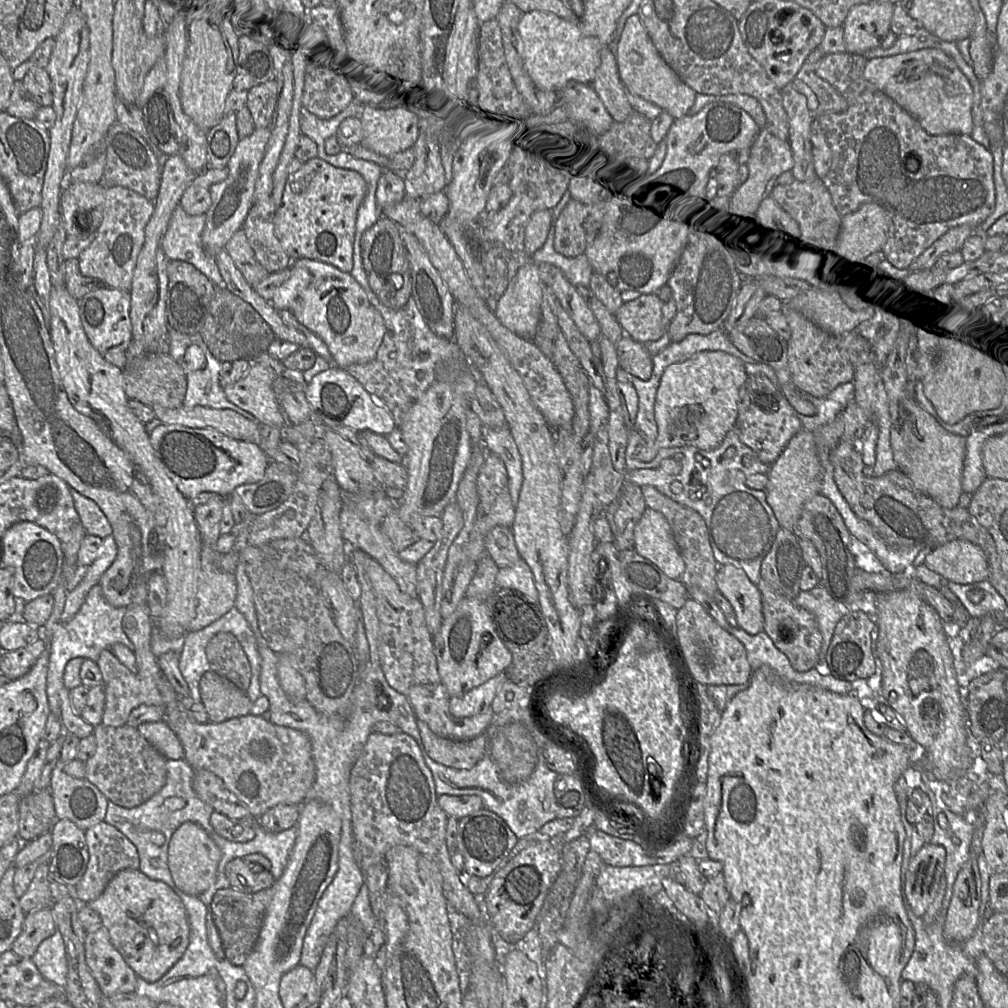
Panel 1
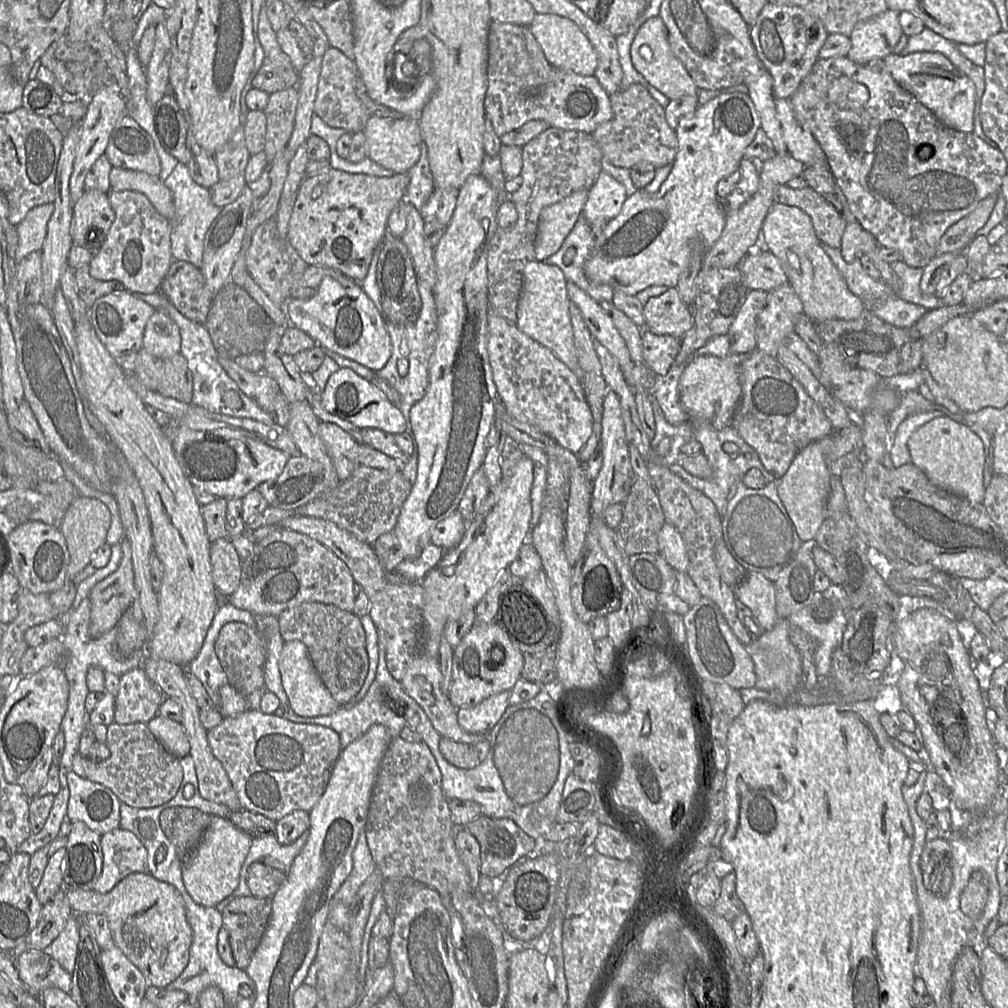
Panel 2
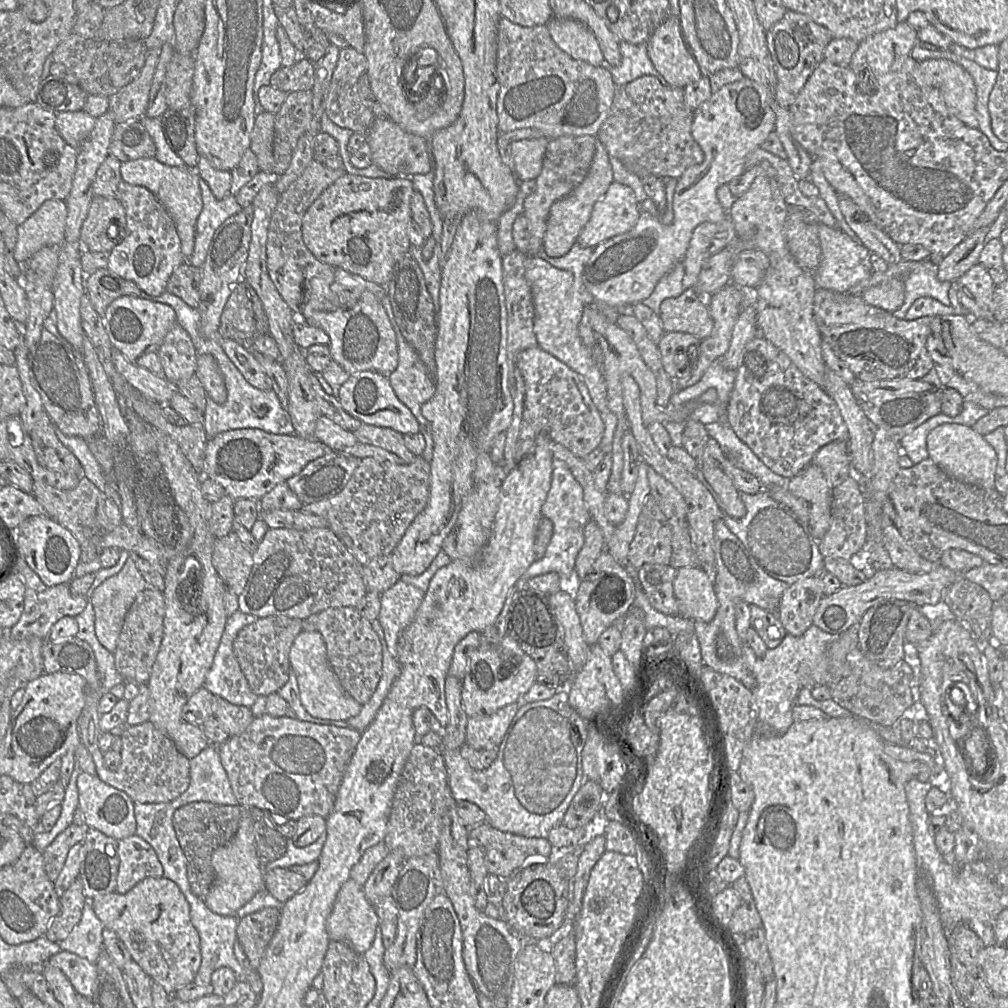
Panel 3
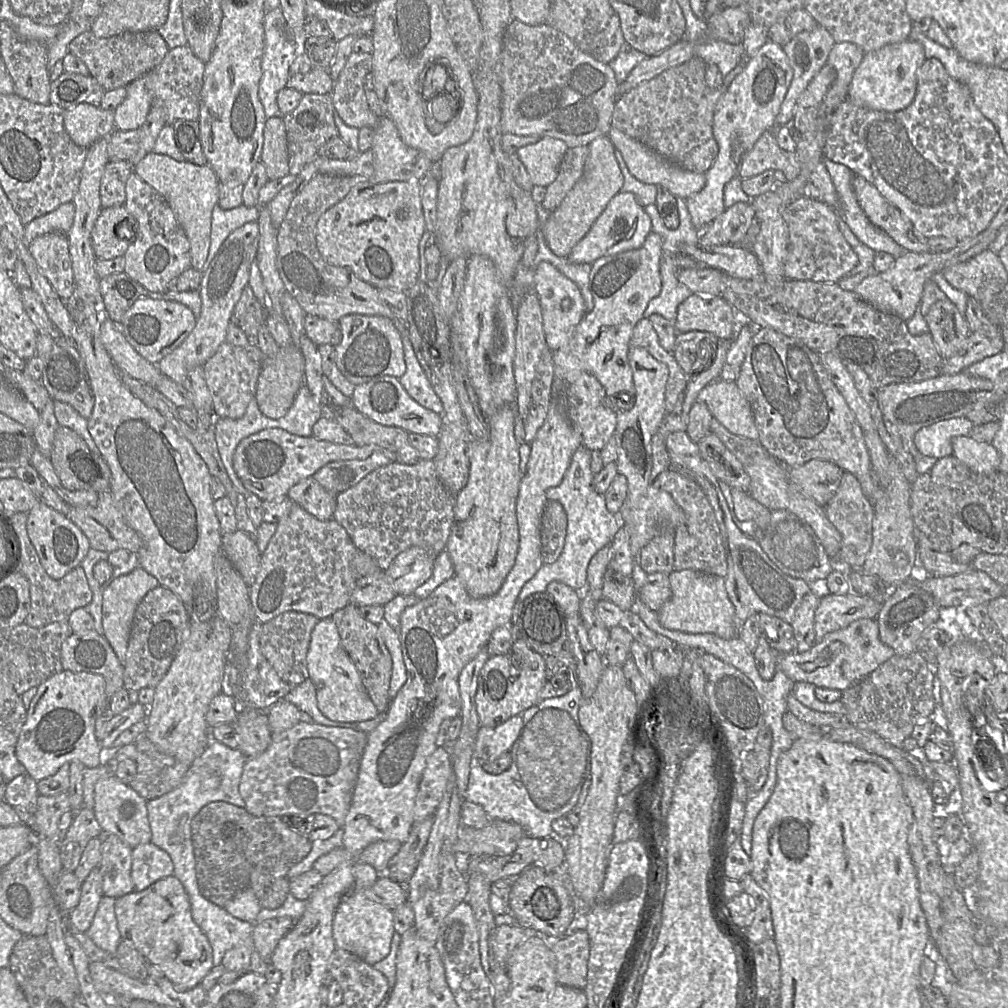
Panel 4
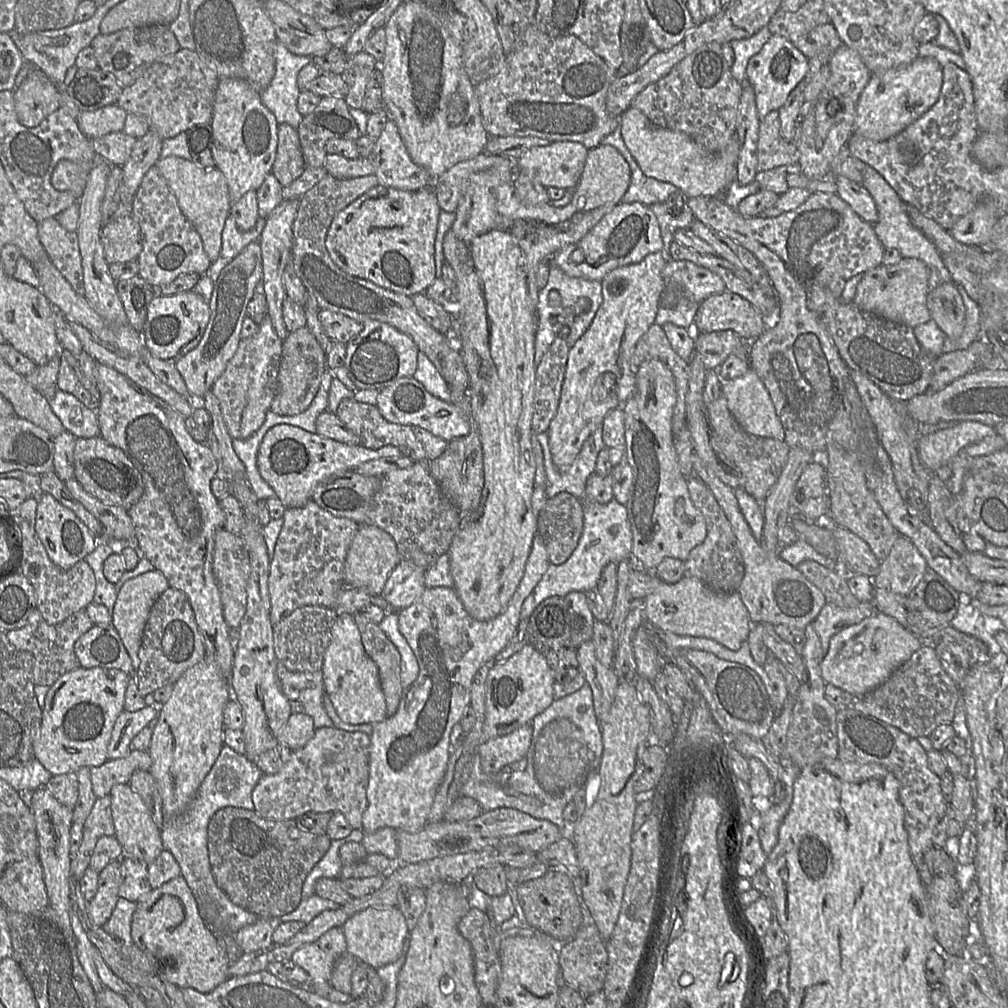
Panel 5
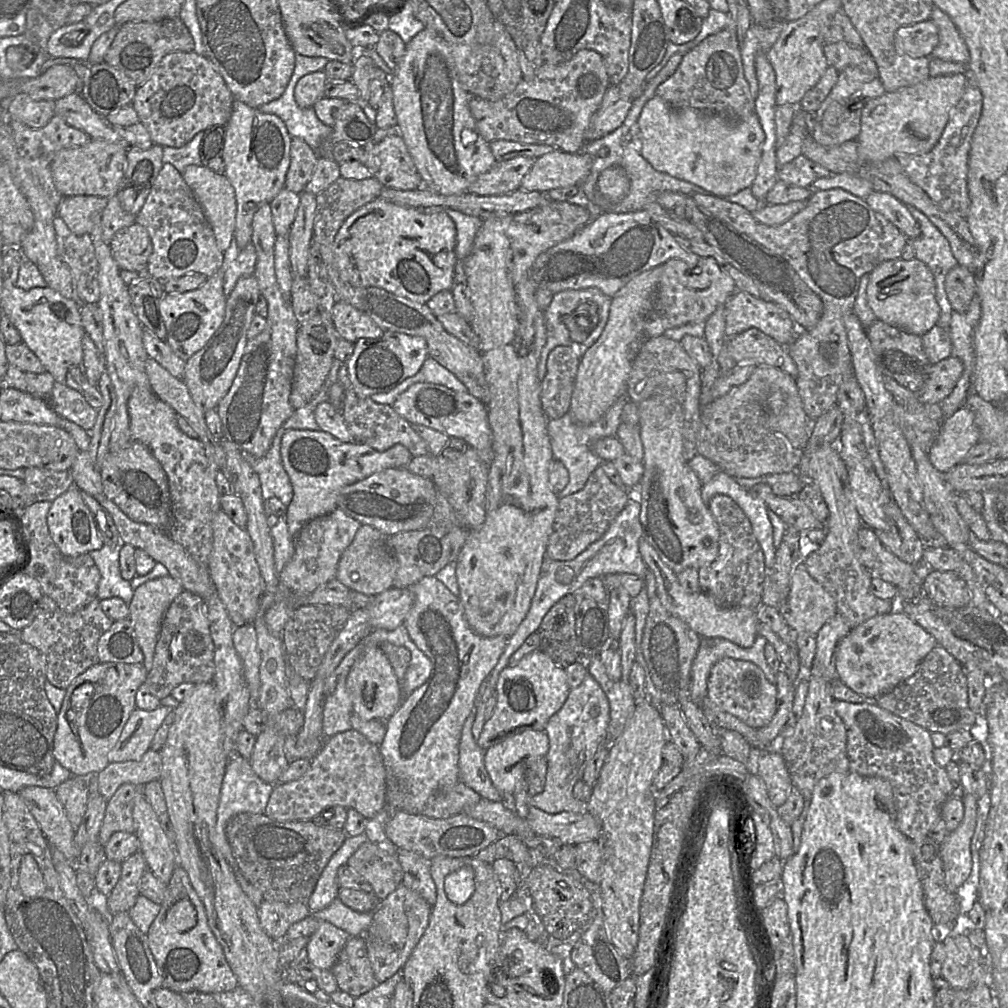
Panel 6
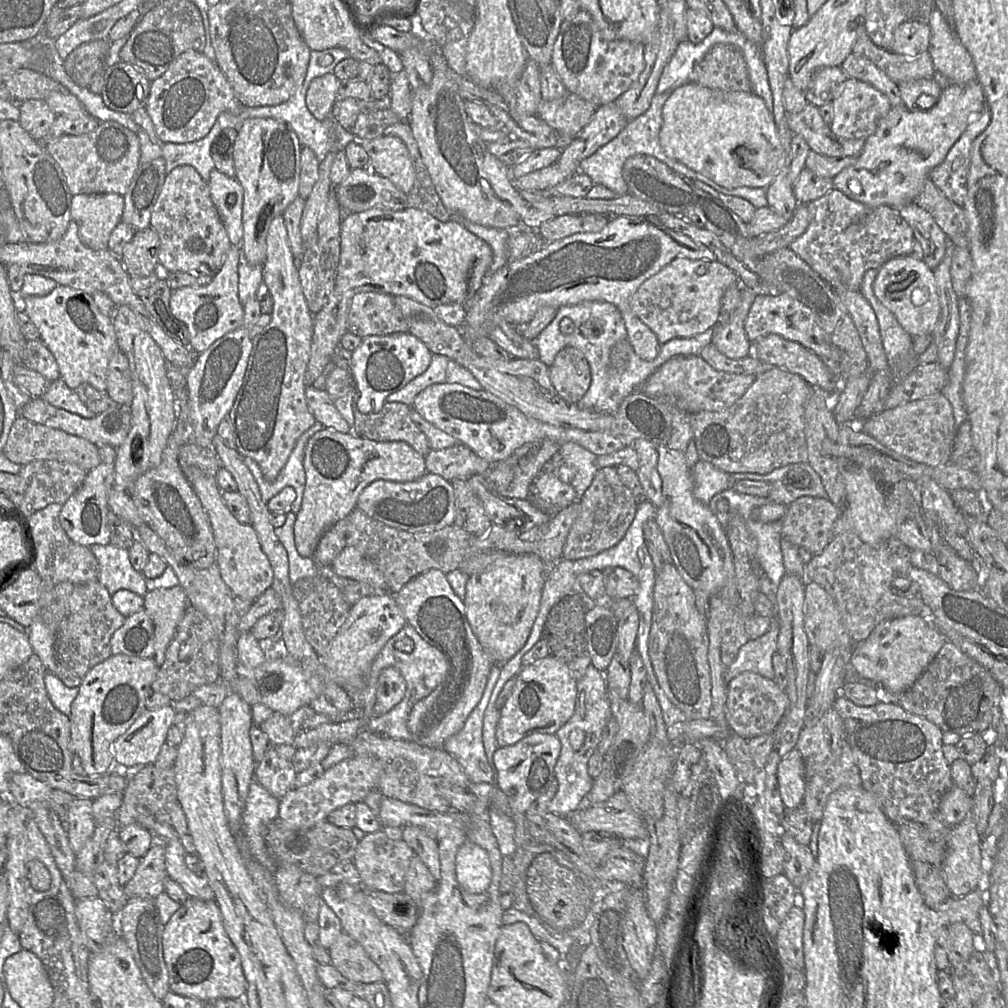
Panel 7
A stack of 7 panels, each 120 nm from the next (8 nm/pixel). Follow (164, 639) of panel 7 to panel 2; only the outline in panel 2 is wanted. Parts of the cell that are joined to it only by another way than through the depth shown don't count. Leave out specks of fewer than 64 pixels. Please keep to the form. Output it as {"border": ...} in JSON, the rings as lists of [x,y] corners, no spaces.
{"border":[[[126,536],[120,541],[121,560],[117,570],[99,581],[90,590],[89,635],[100,638],[117,625],[135,597],[131,545]]]}

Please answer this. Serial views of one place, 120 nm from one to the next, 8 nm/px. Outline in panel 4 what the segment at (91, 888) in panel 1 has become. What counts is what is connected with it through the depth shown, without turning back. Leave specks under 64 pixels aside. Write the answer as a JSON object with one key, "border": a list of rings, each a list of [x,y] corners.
{"border":[[[153,843],[132,848],[131,878],[134,892],[141,892],[153,883],[173,876],[174,864],[169,854]]]}

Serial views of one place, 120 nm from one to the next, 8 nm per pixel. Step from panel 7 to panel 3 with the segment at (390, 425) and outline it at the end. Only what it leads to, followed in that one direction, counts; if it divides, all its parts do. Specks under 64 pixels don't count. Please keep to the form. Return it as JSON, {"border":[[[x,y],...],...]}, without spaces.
{"border":[[[362,423],[353,434],[359,443],[377,446],[394,453],[405,465],[412,464],[416,458],[406,447],[404,435],[393,429]]]}

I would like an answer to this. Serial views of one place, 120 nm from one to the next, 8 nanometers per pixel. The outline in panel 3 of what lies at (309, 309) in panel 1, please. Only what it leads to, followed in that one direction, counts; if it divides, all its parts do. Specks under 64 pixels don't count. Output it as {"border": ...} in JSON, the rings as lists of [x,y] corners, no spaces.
{"border":[[[363,292],[356,304],[337,311],[301,310],[296,319],[321,328],[330,338],[331,358],[350,375],[364,371],[381,373],[388,377],[398,366],[396,335],[380,301],[371,292]]]}

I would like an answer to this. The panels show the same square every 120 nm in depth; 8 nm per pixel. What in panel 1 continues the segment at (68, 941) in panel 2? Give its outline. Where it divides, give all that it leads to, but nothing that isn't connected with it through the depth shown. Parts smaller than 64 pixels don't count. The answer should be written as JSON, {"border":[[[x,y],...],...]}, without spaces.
{"border":[[[59,931],[42,941],[31,959],[45,979],[61,988],[66,986],[67,956],[65,943]]]}

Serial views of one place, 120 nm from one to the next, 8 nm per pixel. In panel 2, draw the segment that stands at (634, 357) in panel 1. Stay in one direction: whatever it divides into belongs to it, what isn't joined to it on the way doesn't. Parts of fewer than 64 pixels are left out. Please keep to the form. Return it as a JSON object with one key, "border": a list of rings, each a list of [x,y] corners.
{"border":[[[642,330],[643,359],[655,376],[664,376],[681,350],[680,338]]]}

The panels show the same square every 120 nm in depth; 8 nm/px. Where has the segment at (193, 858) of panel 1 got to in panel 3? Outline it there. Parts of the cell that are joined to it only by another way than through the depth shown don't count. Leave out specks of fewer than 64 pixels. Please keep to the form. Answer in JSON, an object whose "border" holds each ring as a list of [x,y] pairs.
{"border":[[[251,822],[240,824],[233,838],[213,852],[211,863],[215,878],[203,900],[215,913],[236,916],[239,909],[246,905],[257,892],[264,889],[265,870],[257,854],[254,828]]]}

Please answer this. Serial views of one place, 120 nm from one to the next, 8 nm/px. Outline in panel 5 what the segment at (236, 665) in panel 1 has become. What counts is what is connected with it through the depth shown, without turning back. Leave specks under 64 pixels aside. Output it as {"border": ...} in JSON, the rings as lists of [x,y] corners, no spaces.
{"border":[[[302,606],[273,625],[274,651],[277,659],[290,671],[321,670],[324,654],[331,641],[331,628],[338,613],[322,606]]]}

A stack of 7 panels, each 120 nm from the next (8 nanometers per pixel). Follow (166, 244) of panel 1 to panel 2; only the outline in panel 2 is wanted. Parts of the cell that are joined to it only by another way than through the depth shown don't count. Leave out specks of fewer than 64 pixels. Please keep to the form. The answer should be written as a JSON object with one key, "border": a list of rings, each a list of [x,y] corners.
{"border":[[[178,163],[172,173],[163,180],[171,187],[175,213],[171,222],[171,253],[174,260],[186,261],[199,269],[202,266],[204,238],[219,215],[221,208],[211,201],[210,189],[198,185],[191,177],[186,164]]]}

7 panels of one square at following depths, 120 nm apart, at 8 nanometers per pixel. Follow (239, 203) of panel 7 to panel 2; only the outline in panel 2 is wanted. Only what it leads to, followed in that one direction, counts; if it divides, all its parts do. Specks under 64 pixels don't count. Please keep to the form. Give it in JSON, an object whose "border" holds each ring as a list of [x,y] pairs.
{"border":[[[113,167],[109,174],[111,190],[131,190],[144,194],[166,219],[174,217],[174,198],[159,176],[145,172]]]}

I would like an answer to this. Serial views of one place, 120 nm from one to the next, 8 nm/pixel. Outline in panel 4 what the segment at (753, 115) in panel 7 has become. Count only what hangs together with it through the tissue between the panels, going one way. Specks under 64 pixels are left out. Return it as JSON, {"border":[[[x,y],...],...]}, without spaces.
{"border":[[[616,128],[610,129],[608,137],[614,148],[621,153],[629,172],[639,181],[647,184],[662,185],[674,196],[684,199],[698,193],[705,186],[705,172],[691,172],[685,170]]]}

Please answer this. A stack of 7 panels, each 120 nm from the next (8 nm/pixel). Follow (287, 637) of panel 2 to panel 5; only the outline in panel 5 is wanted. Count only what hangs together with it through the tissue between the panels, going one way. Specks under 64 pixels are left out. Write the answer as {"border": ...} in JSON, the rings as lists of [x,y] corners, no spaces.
{"border":[[[359,613],[353,614],[353,619],[359,628],[365,651],[378,667],[387,717],[390,717],[397,712],[404,692],[400,652],[378,624],[370,622]]]}

